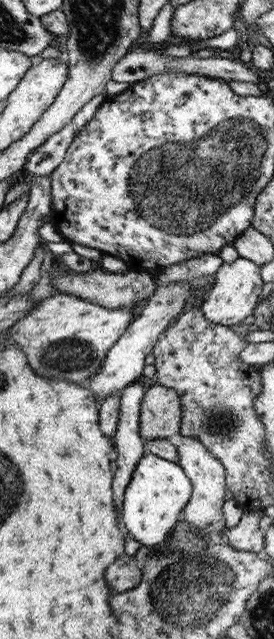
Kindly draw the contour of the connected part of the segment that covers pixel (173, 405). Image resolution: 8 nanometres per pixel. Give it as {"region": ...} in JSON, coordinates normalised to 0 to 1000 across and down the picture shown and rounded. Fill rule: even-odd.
{"region":[[[558,603],[529,609],[507,648],[511,685],[569,689],[661,678],[672,638],[642,610],[609,604]]]}

